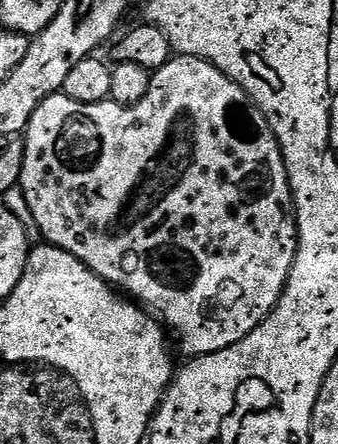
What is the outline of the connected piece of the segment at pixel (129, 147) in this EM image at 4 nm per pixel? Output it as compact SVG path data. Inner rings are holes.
M171 57L159 70L153 71L148 96L131 106L109 100L80 104L61 92L48 96L38 105L36 112L32 112L24 131L24 141L26 147L20 194L26 197L27 208L46 237L43 239L49 245L59 246L76 256L104 281L153 311L172 335L176 346L178 341L187 359L232 348L232 344L244 340L248 332L256 329L278 307L298 251L298 219L294 216L294 197L286 175L286 161L260 108L255 106L240 84L224 76L224 72L217 70L211 62L199 58Z

